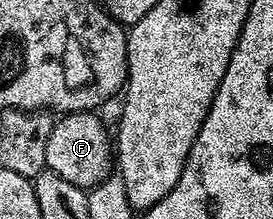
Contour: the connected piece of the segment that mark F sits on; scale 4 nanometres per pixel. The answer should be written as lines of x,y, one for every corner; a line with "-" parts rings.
64,113
56,121
53,132
49,132
49,140
45,144
47,169
88,192
113,174
113,138
107,135
102,120
95,114
98,113

